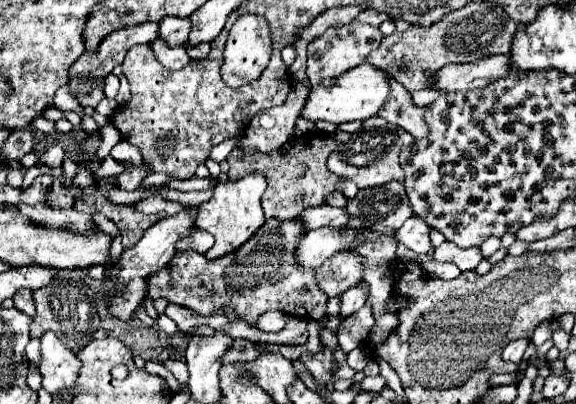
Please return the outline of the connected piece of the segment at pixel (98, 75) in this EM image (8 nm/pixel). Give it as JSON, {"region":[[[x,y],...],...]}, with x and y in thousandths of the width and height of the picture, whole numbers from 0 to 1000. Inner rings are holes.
{"region":[[[238,59],[238,64],[220,64],[220,69],[210,69],[210,74],[200,74],[193,79],[193,89],[186,89],[172,119],[165,129],[144,129],[137,139],[137,149],[123,163],[120,173],[120,228],[134,243],[134,252],[151,267],[165,267],[179,243],[179,198],[193,183],[193,173],[214,153],[220,124],[227,114],[238,114],[238,109],[255,109],[255,104],[266,104],[273,94],[273,59]]]}

